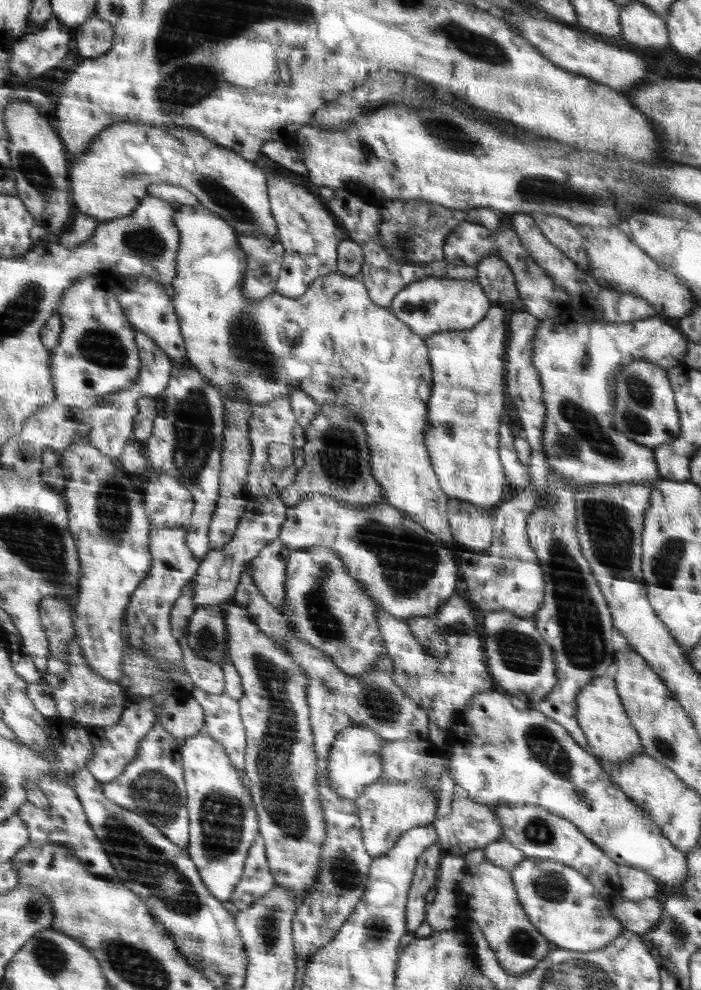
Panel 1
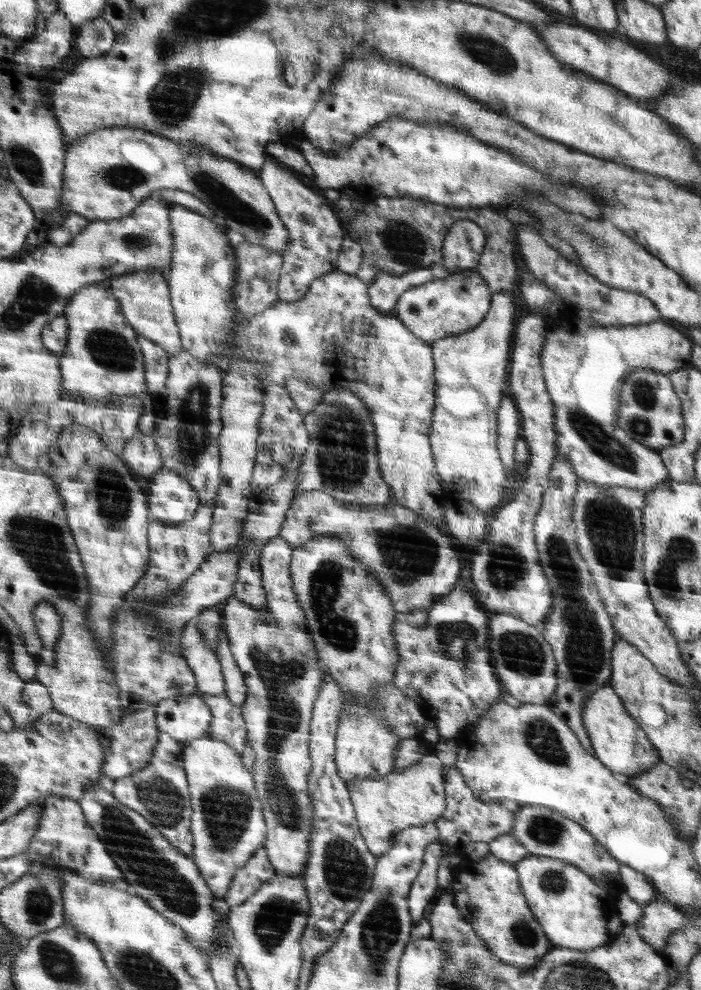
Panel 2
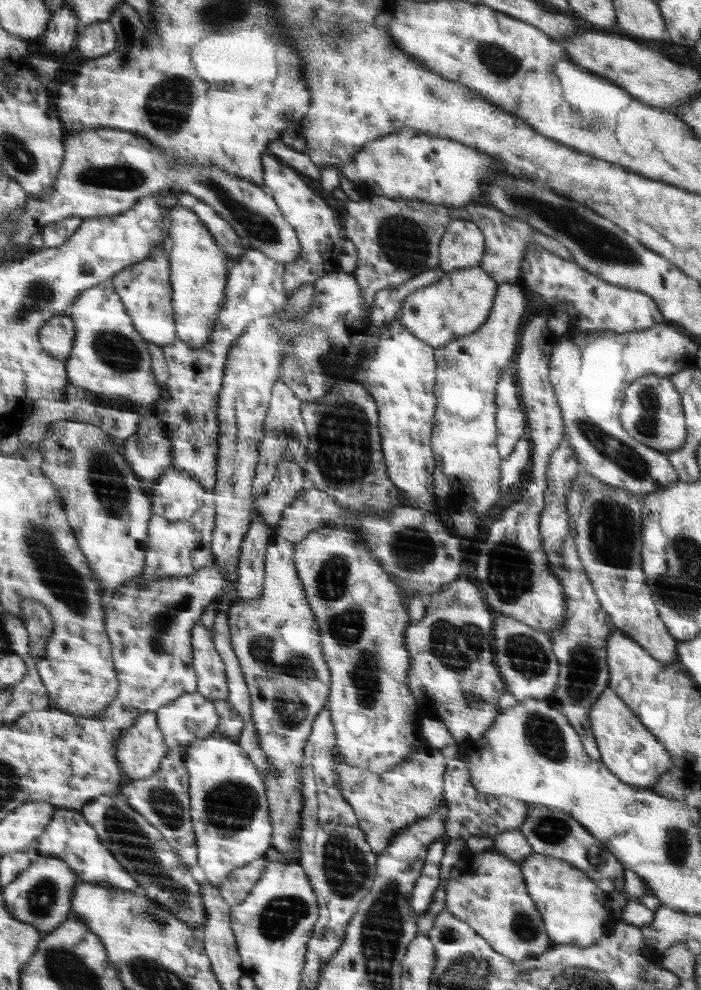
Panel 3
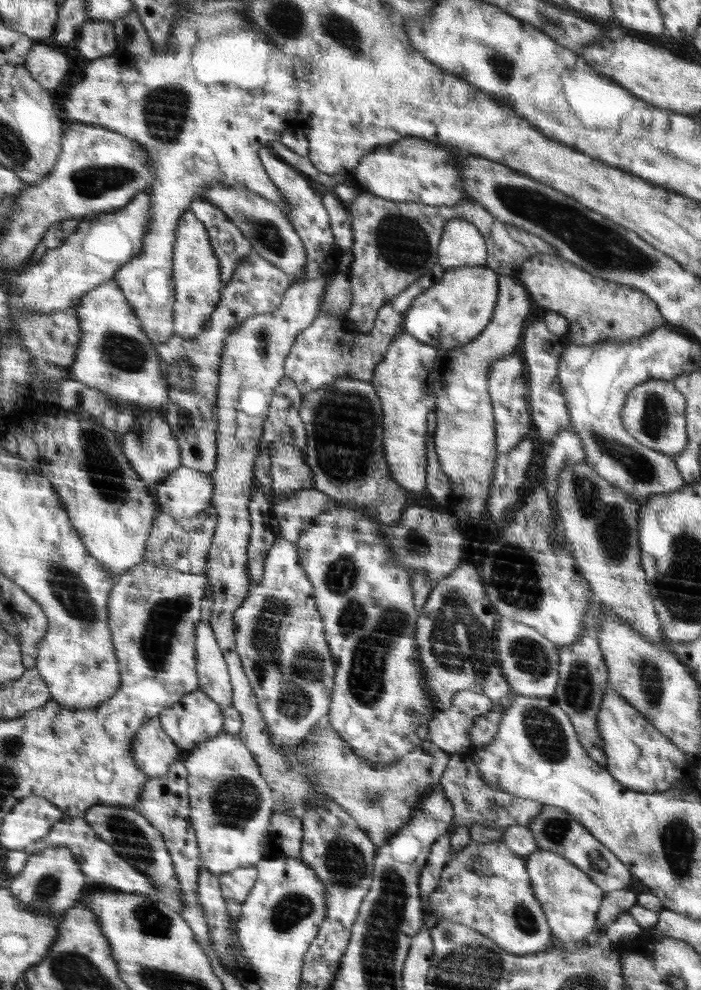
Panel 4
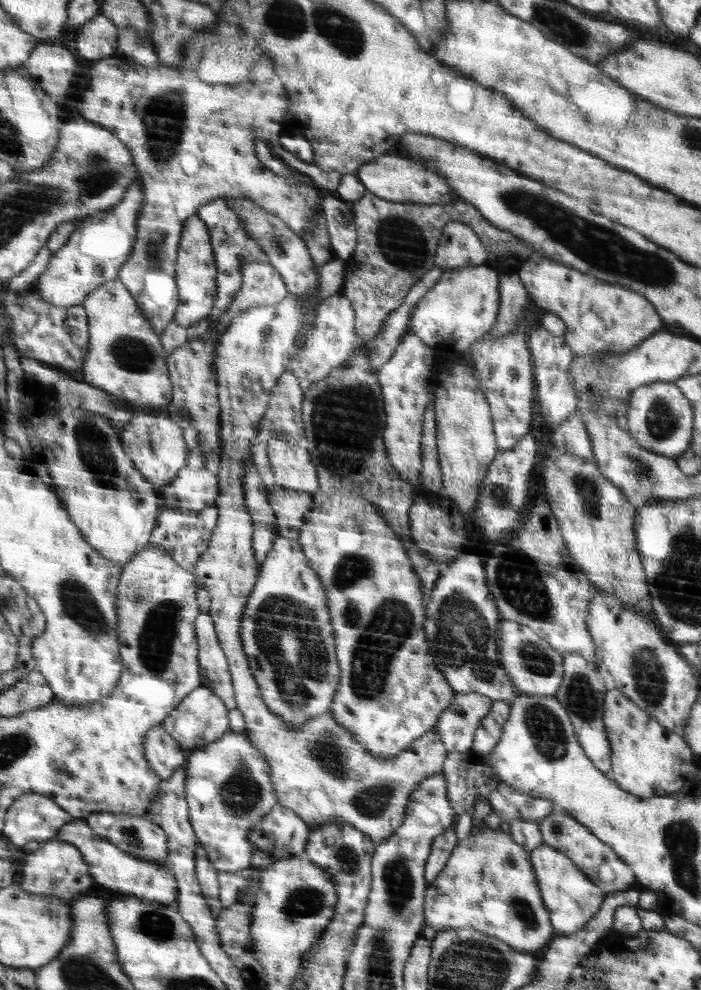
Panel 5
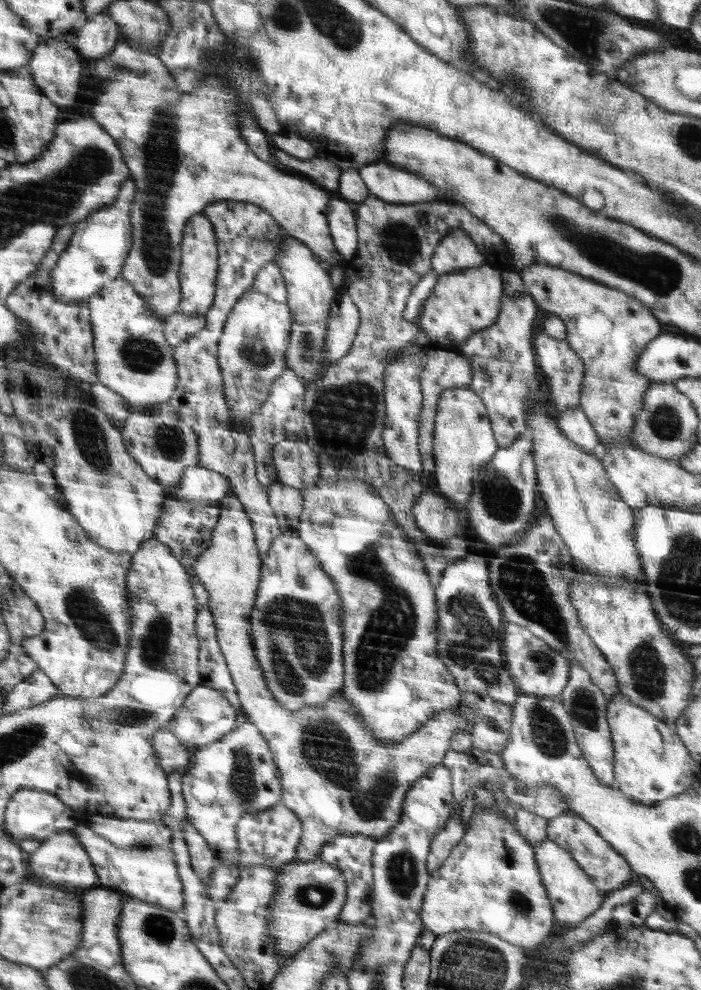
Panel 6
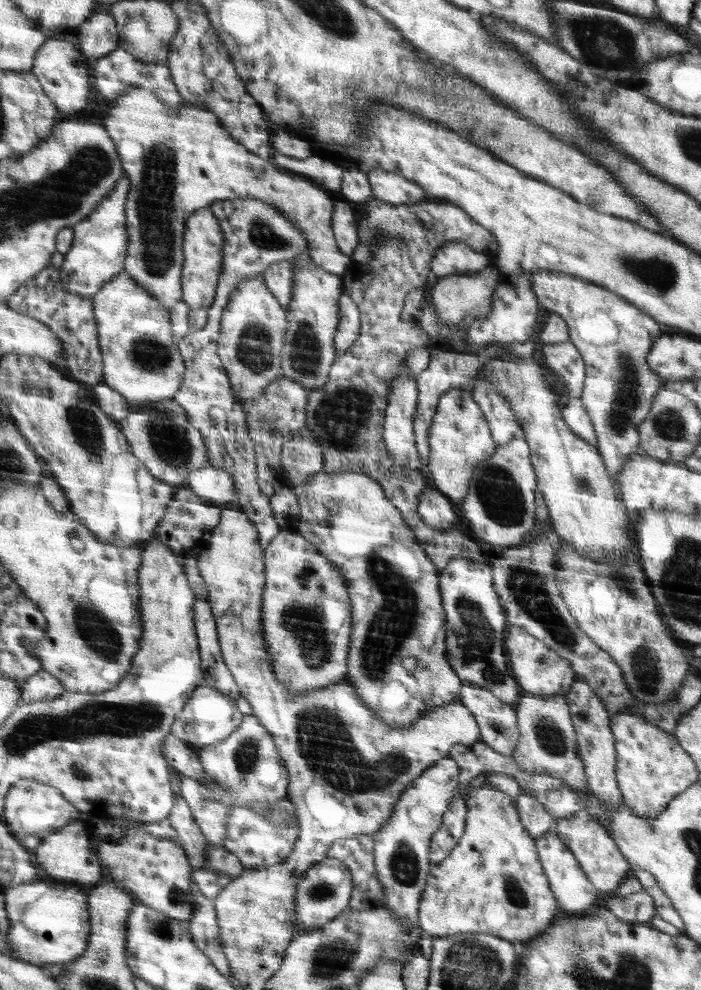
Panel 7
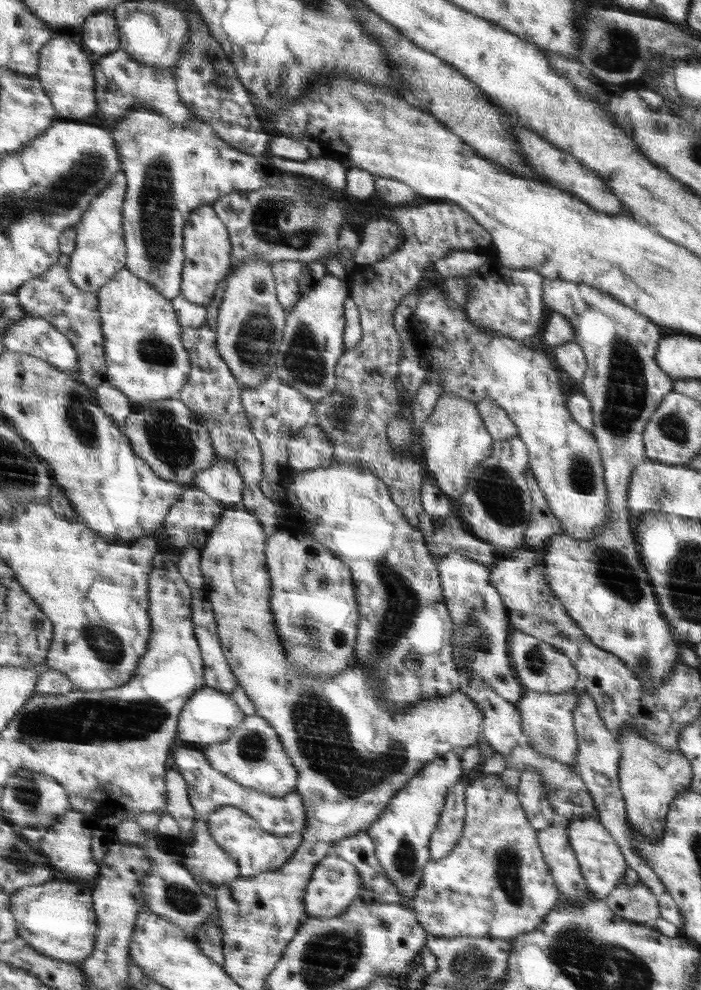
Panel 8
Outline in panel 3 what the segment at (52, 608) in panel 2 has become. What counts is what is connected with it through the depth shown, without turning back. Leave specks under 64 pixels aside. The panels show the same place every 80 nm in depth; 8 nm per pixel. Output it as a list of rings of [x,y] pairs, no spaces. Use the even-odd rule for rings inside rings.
[[[23,598],[19,618],[30,632],[30,648],[35,659],[46,658],[48,643],[54,636],[56,623],[49,608],[40,600]]]

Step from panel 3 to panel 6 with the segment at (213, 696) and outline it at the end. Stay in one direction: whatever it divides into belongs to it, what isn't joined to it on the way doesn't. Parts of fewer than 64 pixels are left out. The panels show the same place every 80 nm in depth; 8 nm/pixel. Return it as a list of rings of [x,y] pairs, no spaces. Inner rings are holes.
[[[198,605],[195,631],[199,640],[198,668],[202,675],[200,685],[217,690],[232,708],[240,710],[235,684],[222,654],[215,622],[208,605]]]

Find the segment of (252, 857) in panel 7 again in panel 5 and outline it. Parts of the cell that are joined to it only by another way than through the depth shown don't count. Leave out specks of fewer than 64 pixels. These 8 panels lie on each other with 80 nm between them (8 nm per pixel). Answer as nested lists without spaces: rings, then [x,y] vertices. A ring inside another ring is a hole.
[[[280,802],[274,805],[273,809],[262,817],[249,832],[249,839],[253,844],[252,866],[260,868],[288,858],[303,856],[309,840],[309,831],[310,826],[305,819],[290,807],[285,807]]]

